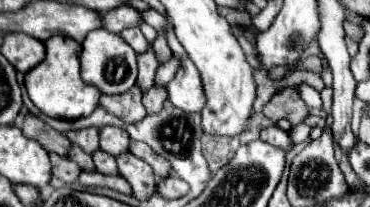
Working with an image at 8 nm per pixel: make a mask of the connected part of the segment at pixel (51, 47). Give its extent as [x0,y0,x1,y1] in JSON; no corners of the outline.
[25,35,101,119]

